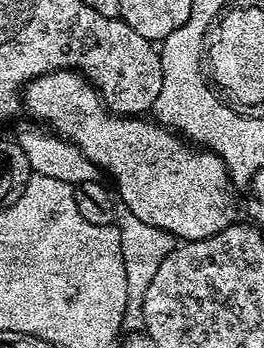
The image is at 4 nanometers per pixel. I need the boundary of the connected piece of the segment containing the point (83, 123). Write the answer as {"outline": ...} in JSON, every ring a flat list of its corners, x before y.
{"outline":[[57,70,52,74,42,74,27,83,24,88,24,110,32,117,39,118,46,125,43,127,49,128,62,141,77,146,81,154,92,160,92,164,97,166,99,171,106,173,107,170,114,181,113,189,121,205,122,202,126,205,125,213,136,216,136,220,152,224,152,228,160,228,182,242,204,240,216,236,216,232,224,232,224,228,235,225,237,218,234,217,237,216,238,210,240,214,240,198,234,195,234,180,220,158,205,148,195,148,175,131,159,126,157,121,145,122,147,119,142,116,111,114,97,90,81,74]]}

